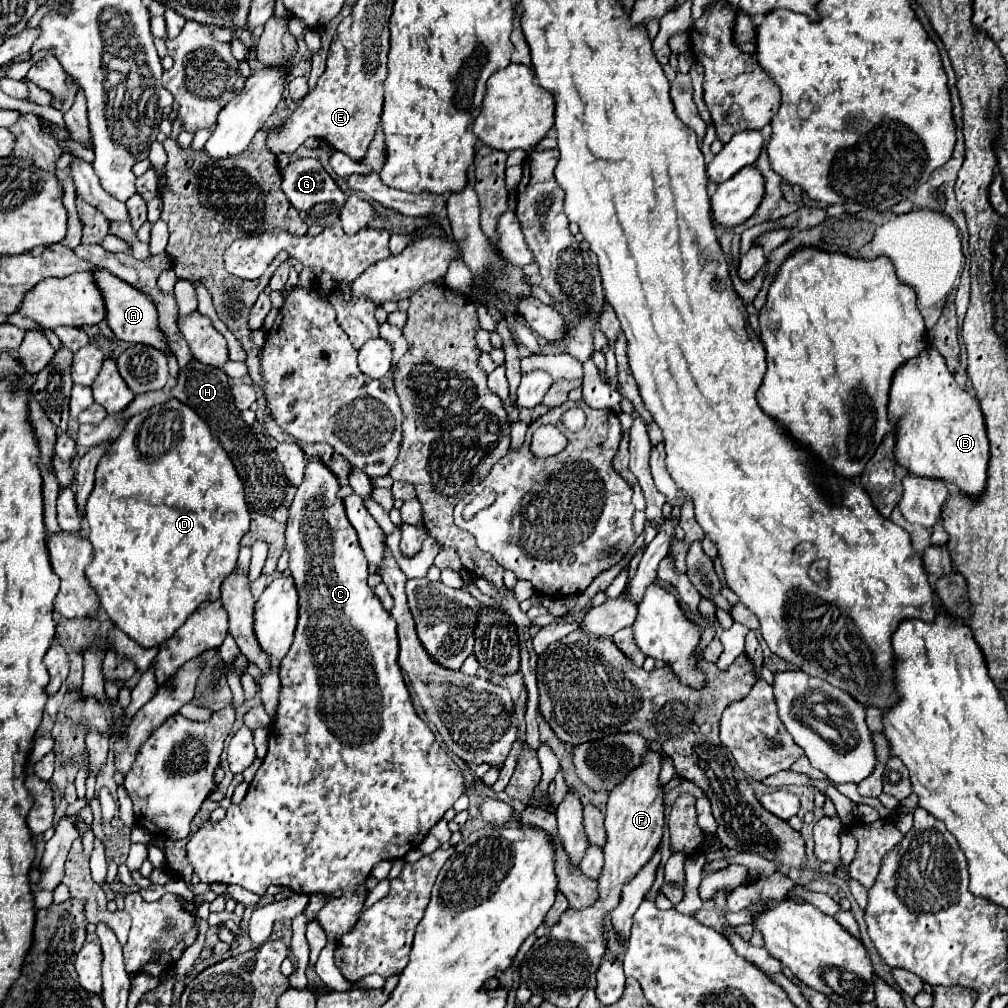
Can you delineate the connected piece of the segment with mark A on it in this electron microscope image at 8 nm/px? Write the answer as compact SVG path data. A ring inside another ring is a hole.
M95 269L91 273L93 273L93 279L97 281L99 291L103 293L105 313L107 313L105 321L113 329L113 333L123 341L147 343L147 345L153 345L153 347L163 351L165 343L163 343L163 337L161 337L161 329L157 325L157 311L155 311L155 305L151 303L151 299L147 295L143 295L141 291L137 291L135 287L131 287L129 283L111 275L105 269Z

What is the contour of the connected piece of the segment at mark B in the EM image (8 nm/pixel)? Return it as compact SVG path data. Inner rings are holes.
M923 349L895 371L889 393L889 421L895 425L895 459L909 473L953 481L971 497L983 493L989 461L985 417L975 393L957 385L937 349Z

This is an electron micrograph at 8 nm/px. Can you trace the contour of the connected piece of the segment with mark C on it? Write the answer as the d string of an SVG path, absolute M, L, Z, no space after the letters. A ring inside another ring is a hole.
M319 455L311 457L305 467L303 483L297 489L297 495L293 499L293 505L289 509L287 519L287 551L289 551L289 569L295 579L295 587L299 593L299 623L295 629L295 639L289 649L289 653L283 657L279 675L281 675L281 695L279 695L279 709L277 717L269 729L269 751L257 769L245 799L237 807L227 809L227 817L219 823L205 825L191 837L187 843L187 859L193 865L197 877L201 883L237 883L257 895L265 895L269 885L283 885L289 887L295 893L315 895L323 893L329 897L327 905L317 913L317 923L323 927L327 941L339 943L339 939L349 933L361 913L363 903L367 899L367 887L365 881L373 869L375 863L383 859L399 859L405 857L411 849L417 849L419 843L427 837L431 827L443 819L443 813L453 807L453 803L463 795L463 777L459 773L459 767L455 761L441 749L431 729L421 721L413 709L411 697L407 693L407 687L403 683L401 669L397 665L397 633L395 633L395 621L393 617L383 609L381 601L373 595L373 591L367 585L367 561L361 549L357 549L357 533L349 525L343 499L337 497L337 491L341 489L335 473L321 461ZM335 891L341 891L341 897L333 897Z

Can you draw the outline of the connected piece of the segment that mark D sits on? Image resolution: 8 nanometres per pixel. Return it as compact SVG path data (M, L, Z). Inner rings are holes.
M169 399L161 405L153 405L151 409L133 415L125 423L125 429L109 445L109 449L105 451L105 455L101 457L101 461L97 465L95 487L93 487L89 501L85 505L85 519L89 523L89 537L87 539L93 545L93 561L85 569L85 575L91 583L91 587L97 591L101 607L105 609L109 619L123 633L127 633L131 639L135 639L139 645L147 645L147 647L159 645L165 639L169 639L203 601L219 599L221 583L227 575L231 575L231 571L235 567L235 561L239 555L239 541L249 531L249 509L247 509L245 495L243 495L243 483L241 483L231 459L227 457L227 453L219 445L219 441L211 435L205 421L201 417L197 417L197 413L193 413L193 409L189 409L185 403L181 403L177 399Z

